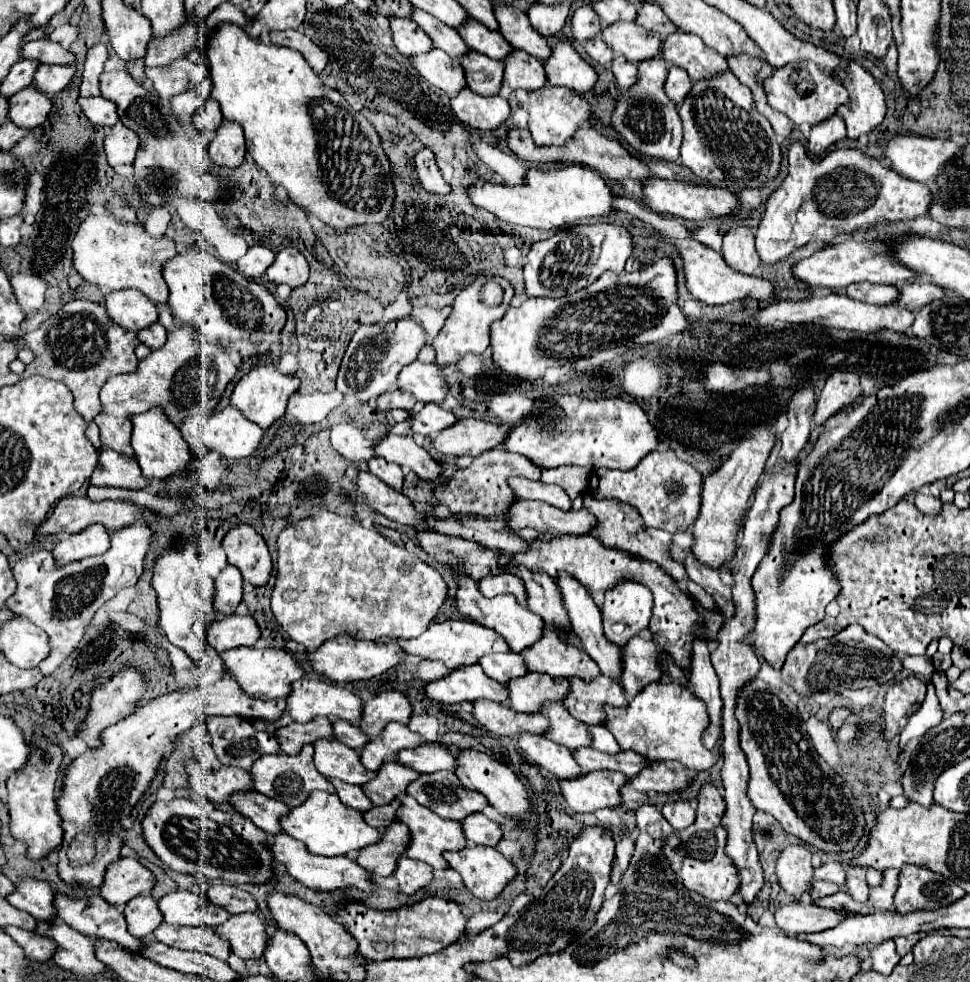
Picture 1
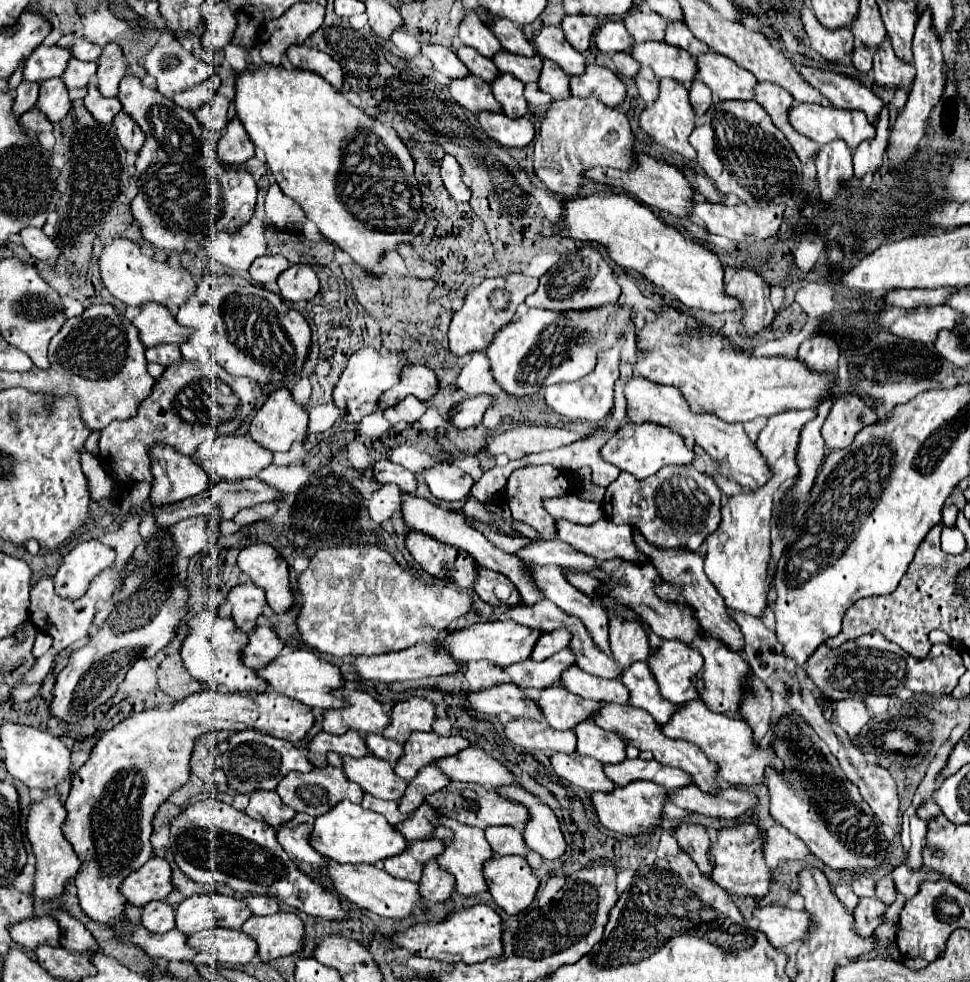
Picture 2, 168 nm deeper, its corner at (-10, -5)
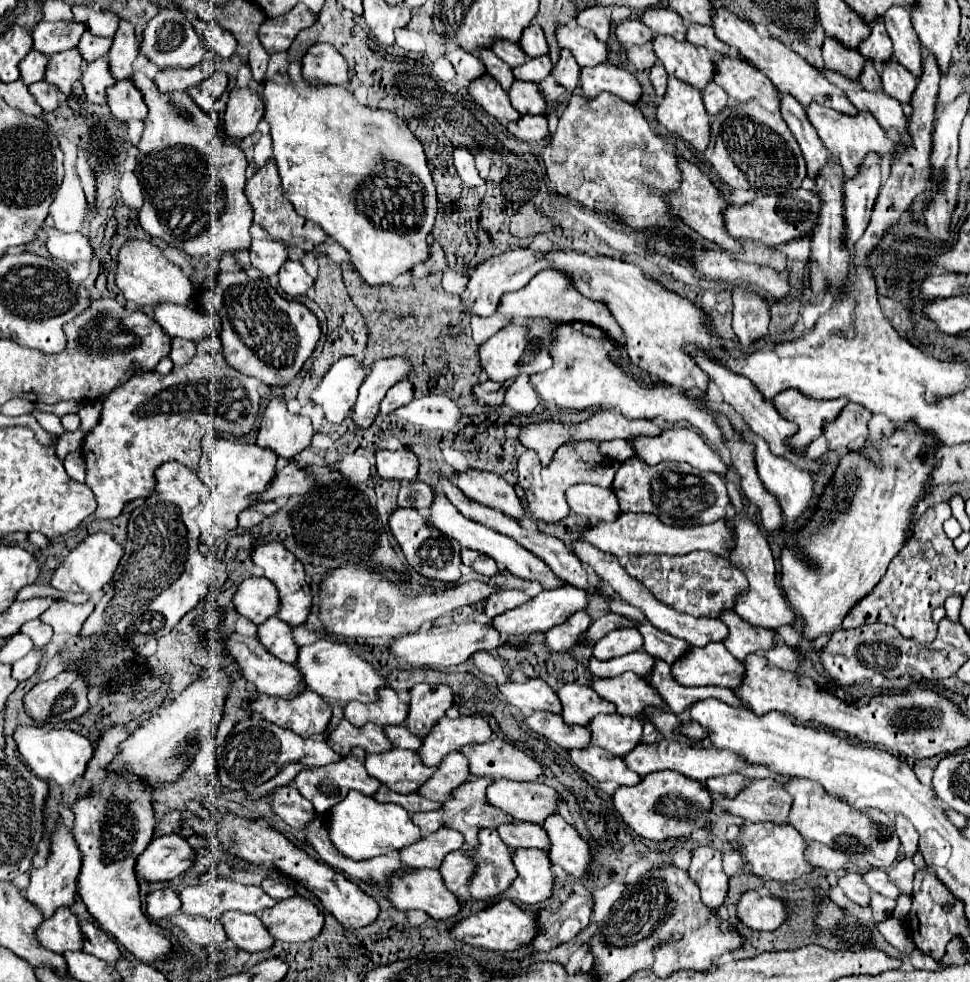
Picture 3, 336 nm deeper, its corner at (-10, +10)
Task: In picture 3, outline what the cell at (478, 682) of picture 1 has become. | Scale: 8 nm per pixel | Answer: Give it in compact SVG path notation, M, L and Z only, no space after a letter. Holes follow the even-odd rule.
M528 678L526 682L506 682L498 684L498 690L506 696L510 704L520 708L522 712L526 710L548 710L548 712L560 712L560 700L556 692L542 680L538 678Z

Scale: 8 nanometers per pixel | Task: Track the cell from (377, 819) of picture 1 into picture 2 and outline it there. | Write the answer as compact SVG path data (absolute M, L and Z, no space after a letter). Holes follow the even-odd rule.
M422 803L422 807L418 807L408 821L398 823L396 829L404 835L404 839L408 843L412 841L420 841L420 839L430 839L436 835L438 829L438 817L440 813L434 811L434 807L430 807L428 803Z

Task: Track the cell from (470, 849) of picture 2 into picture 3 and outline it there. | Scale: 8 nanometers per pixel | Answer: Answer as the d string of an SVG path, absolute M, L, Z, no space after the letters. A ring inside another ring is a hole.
M480 828L478 846L468 850L474 864L474 874L468 882L468 892L476 900L496 900L508 890L514 880L514 864L508 846L500 840L494 828Z

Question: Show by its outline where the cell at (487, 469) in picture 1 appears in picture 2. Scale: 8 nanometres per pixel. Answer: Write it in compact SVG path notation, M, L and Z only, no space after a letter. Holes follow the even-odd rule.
M538 465L538 467L524 467L524 469L516 469L510 475L510 481L506 485L504 497L502 501L510 505L512 517L534 527L542 539L550 539L554 535L554 523L556 519L542 507L542 499L550 499L550 497L560 497L566 493L574 493L574 485L572 485L572 475L568 471L562 471L554 465Z

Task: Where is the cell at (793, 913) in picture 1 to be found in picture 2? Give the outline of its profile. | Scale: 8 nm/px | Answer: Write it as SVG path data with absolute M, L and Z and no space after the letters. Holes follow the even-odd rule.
M766 905L754 909L752 917L758 919L758 929L774 947L802 941L802 935L810 931L810 915L806 911L794 911L782 905Z

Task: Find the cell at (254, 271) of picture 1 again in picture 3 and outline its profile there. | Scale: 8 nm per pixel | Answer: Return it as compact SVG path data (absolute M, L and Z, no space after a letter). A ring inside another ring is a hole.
M252 240L250 258L254 268L264 272L266 276L274 276L278 274L280 266L288 260L288 252L276 240Z

